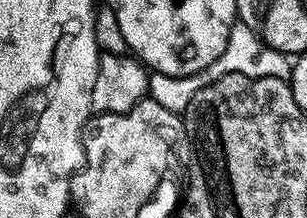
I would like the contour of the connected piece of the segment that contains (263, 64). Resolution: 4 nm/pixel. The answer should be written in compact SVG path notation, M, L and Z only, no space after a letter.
M240 23L231 27L231 35L227 39L227 47L215 63L211 63L201 73L187 77L176 77L175 75L163 75L156 71L149 73L148 96L159 107L167 107L167 111L181 115L184 114L187 103L195 96L195 91L207 87L215 79L219 79L228 73L238 73L248 77L284 77L288 78L291 73L291 61L288 56L275 51L271 46L266 45L260 32L254 26L242 25Z

